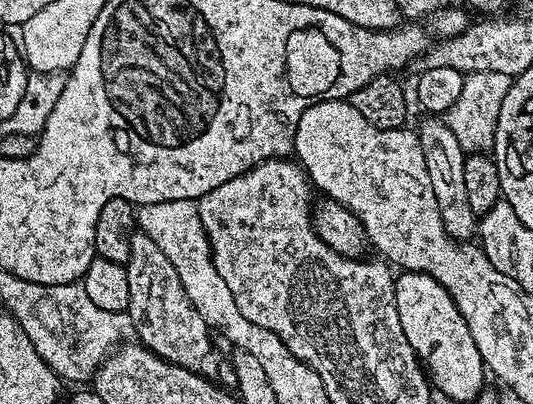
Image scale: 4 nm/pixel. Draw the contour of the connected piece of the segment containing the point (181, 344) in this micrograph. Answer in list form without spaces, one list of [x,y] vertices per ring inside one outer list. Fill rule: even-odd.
[[[135,232],[130,236],[130,255],[125,268],[130,297],[128,322],[133,333],[134,330],[138,333],[137,341],[166,362],[183,366],[185,370],[201,371],[210,354],[212,330],[200,312],[196,312],[192,300],[188,300],[184,284],[180,284],[180,276],[176,276],[176,268],[172,268],[172,260],[160,252],[156,240]]]

